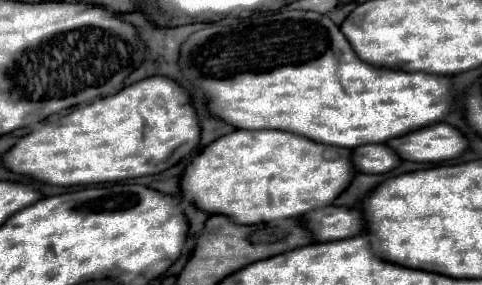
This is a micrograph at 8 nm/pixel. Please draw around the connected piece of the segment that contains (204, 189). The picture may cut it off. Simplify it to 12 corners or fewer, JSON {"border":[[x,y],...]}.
{"border":[[235,130],[181,186],[201,210],[261,224],[333,204],[349,148]]}

